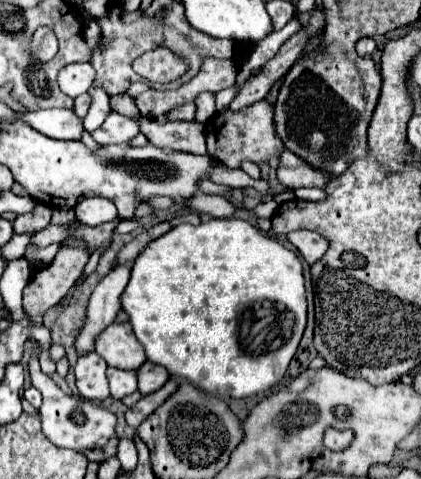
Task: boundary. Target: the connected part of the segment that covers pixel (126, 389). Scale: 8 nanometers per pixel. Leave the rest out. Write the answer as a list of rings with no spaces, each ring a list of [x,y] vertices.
[[[107,368],[107,380],[111,386],[111,396],[117,400],[121,400],[123,396],[137,390],[137,372]]]

